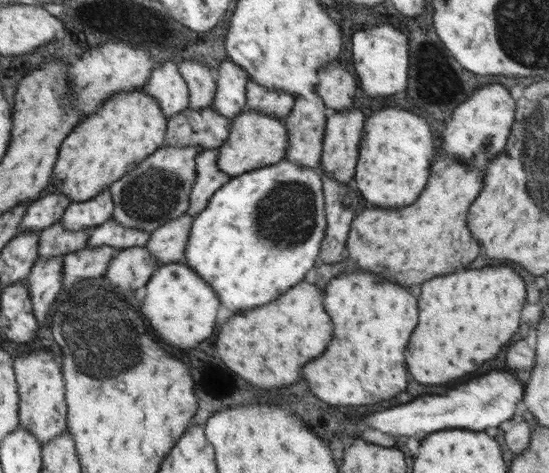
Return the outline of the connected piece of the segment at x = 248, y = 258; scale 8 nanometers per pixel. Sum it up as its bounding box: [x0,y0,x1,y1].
[183,162,325,312]

